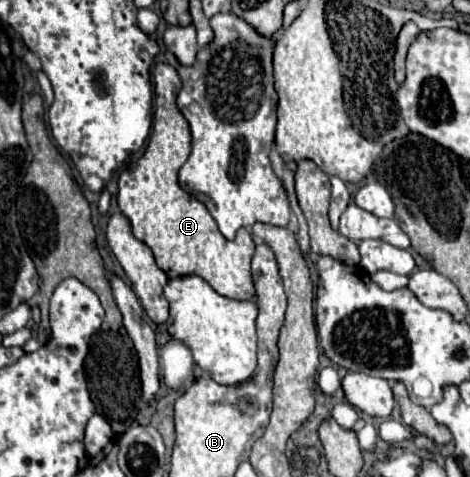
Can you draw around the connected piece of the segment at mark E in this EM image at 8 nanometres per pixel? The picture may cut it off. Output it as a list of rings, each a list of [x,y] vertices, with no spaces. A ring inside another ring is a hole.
[[[159,62],[153,67],[153,82],[155,109],[151,138],[133,170],[120,175],[117,206],[131,222],[133,236],[153,250],[157,266],[169,278],[195,274],[225,298],[253,300],[255,288],[249,268],[251,234],[241,228],[235,240],[225,240],[205,204],[187,194],[177,182],[177,172],[191,152],[189,124],[175,104],[181,78],[171,64]]]

